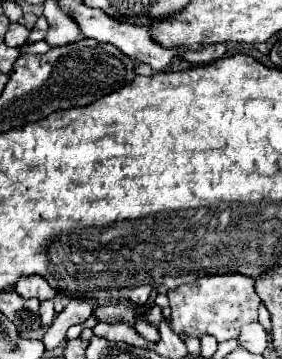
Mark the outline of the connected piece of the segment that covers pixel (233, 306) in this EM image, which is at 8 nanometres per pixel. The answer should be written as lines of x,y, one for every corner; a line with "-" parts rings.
230,272
230,274
214,274
202,276
192,284
182,284
180,288
168,290
170,308
172,308
172,328
180,338
200,338
204,334
214,336
218,342
226,342
230,338
240,336
240,328
248,322
258,320
258,306
262,300
256,296
254,278

